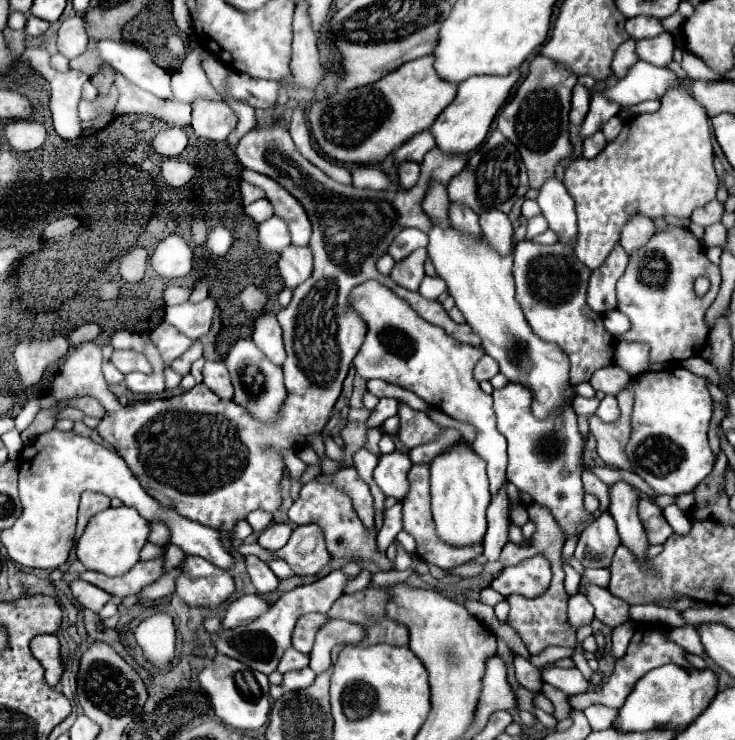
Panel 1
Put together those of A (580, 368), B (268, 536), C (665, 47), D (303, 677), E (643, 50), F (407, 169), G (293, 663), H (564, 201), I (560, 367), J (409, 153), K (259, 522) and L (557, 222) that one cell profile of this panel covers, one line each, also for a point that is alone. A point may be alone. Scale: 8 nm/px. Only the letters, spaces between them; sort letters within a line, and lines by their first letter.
A
B
C E
D
F
G
H L
I
J
K

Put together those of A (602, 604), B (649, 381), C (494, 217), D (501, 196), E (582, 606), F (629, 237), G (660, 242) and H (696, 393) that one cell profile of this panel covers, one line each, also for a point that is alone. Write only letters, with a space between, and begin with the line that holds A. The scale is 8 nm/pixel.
A
B H
C
D
E
F
G

